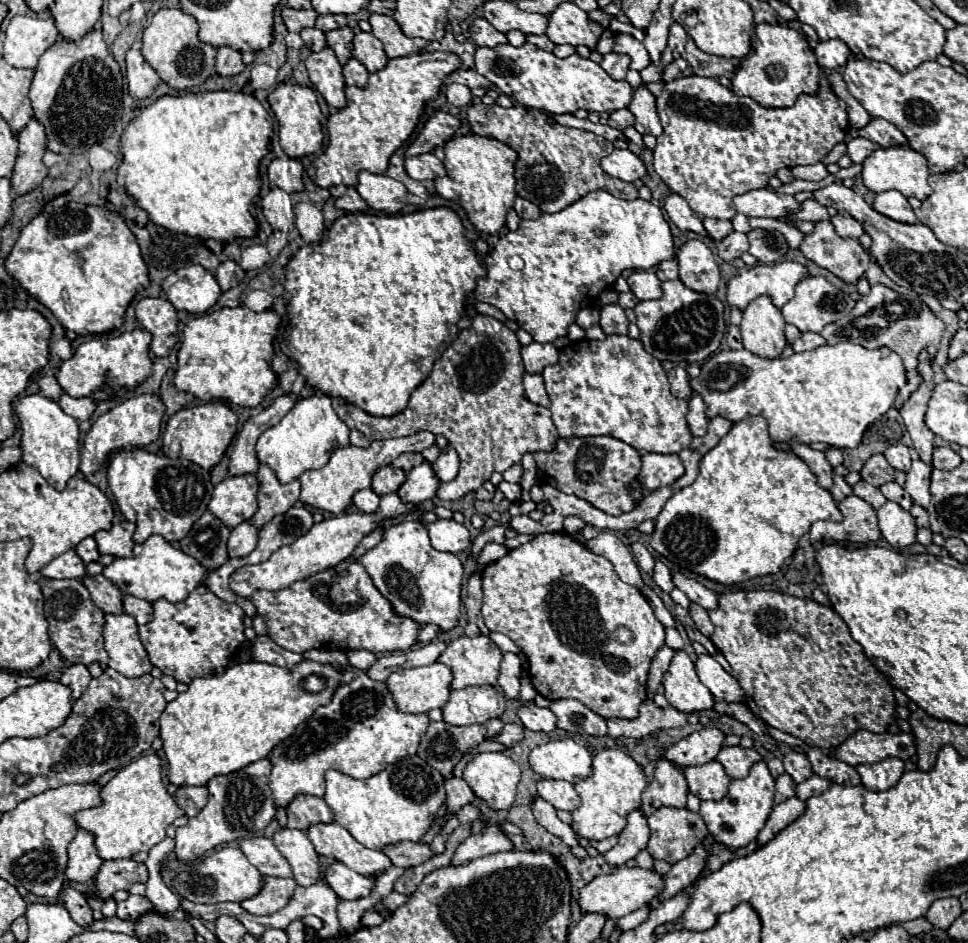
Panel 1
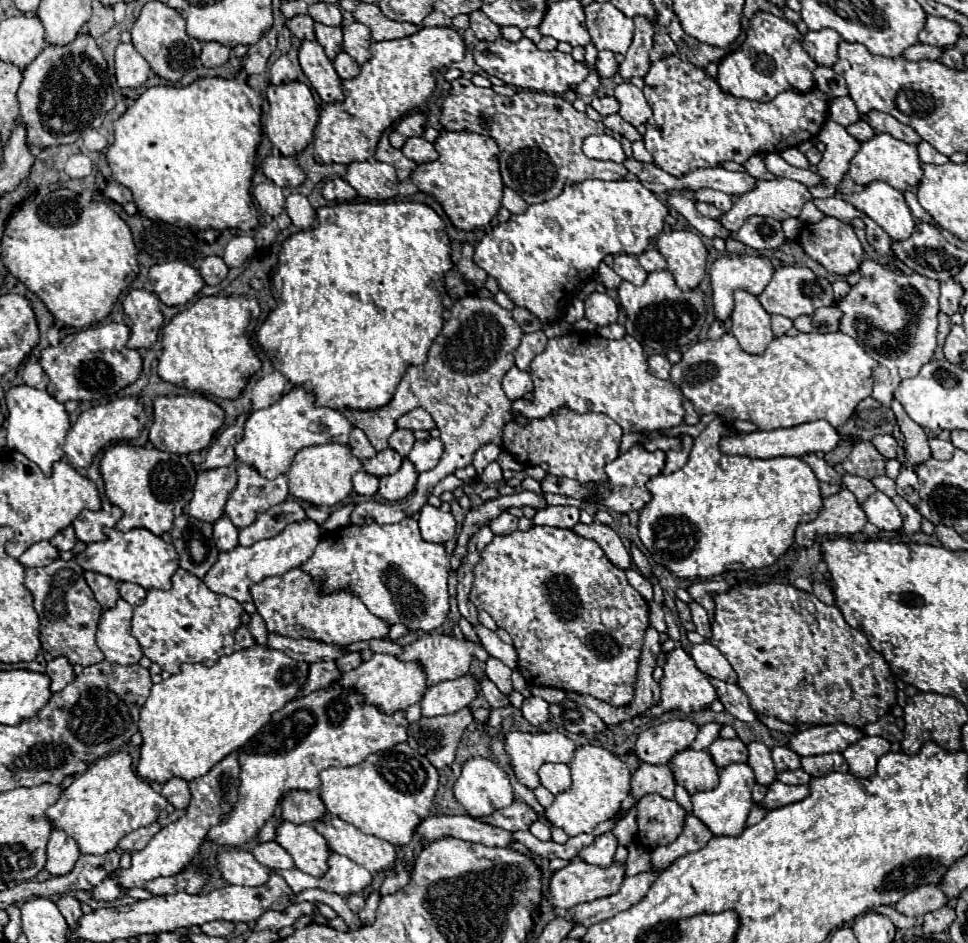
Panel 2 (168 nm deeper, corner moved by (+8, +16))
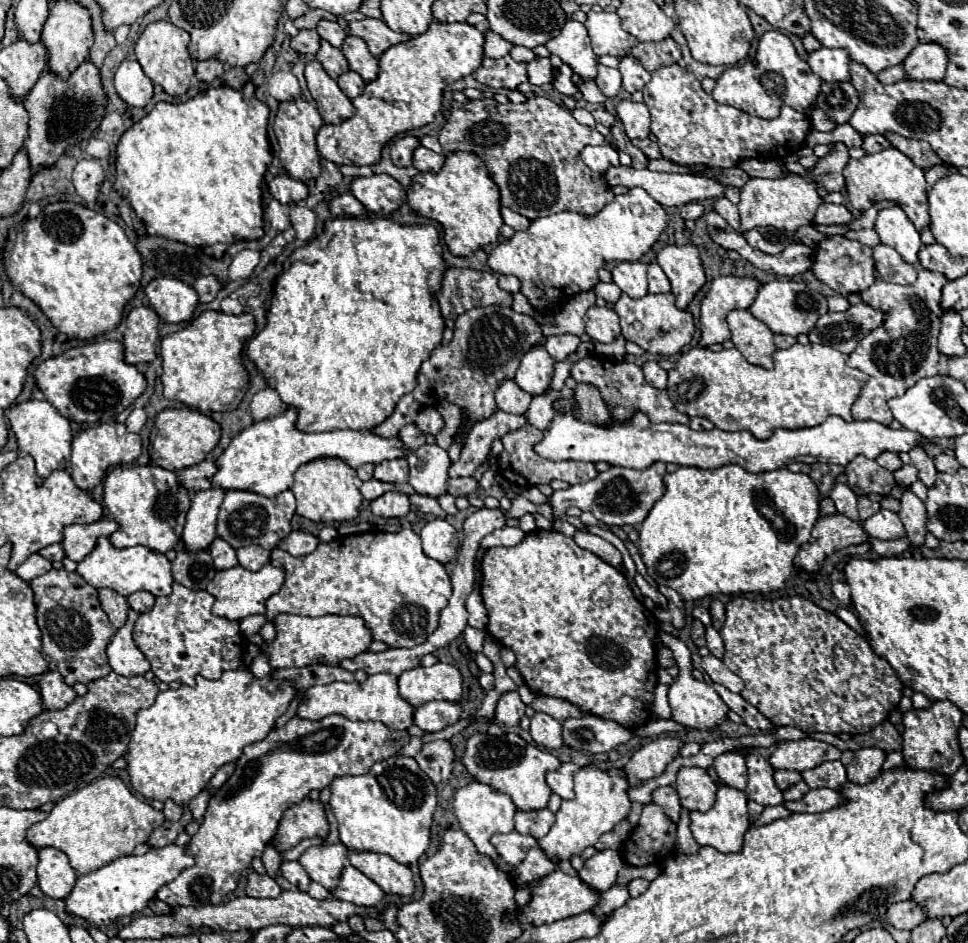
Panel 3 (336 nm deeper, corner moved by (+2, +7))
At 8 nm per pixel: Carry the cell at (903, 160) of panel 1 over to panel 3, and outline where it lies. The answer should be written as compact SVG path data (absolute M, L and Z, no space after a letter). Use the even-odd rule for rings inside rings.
M888 147L878 153L864 155L862 159L850 159L848 165L844 167L844 179L846 179L846 191L850 197L850 203L856 211L866 211L880 201L900 201L904 205L902 209L906 211L908 219L914 223L918 231L930 223L924 171L898 149Z

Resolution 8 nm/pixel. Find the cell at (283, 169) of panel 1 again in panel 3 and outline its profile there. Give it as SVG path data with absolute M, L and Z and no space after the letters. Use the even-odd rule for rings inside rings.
M280 173L270 181L270 193L280 203L296 203L308 197L308 187L302 181L292 179L288 173Z

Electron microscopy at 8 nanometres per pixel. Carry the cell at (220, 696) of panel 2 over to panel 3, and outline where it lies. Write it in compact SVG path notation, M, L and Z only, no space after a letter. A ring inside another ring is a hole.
M248 669L224 671L222 677L216 681L196 677L194 687L180 685L178 689L162 691L152 707L138 711L136 729L132 733L132 741L126 753L132 787L146 799L172 799L178 805L188 803L206 787L216 769L236 761L246 745L262 741L270 733L276 719L286 713L296 693L298 691L292 685L292 681L280 681L272 675L258 679Z

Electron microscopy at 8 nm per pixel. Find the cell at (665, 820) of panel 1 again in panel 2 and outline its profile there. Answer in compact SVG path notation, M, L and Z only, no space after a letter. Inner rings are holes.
M646 794L638 800L638 844L646 850L672 844L682 834L686 810L676 800L666 800L658 794Z

